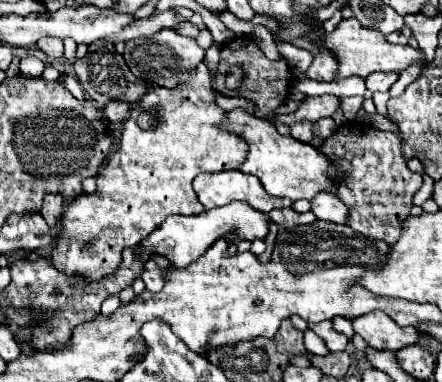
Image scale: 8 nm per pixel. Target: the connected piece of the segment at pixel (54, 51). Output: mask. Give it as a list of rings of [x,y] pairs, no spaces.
[[[41,38],[35,46],[39,50],[43,50],[49,58],[61,58],[63,56],[63,40],[61,38]]]

